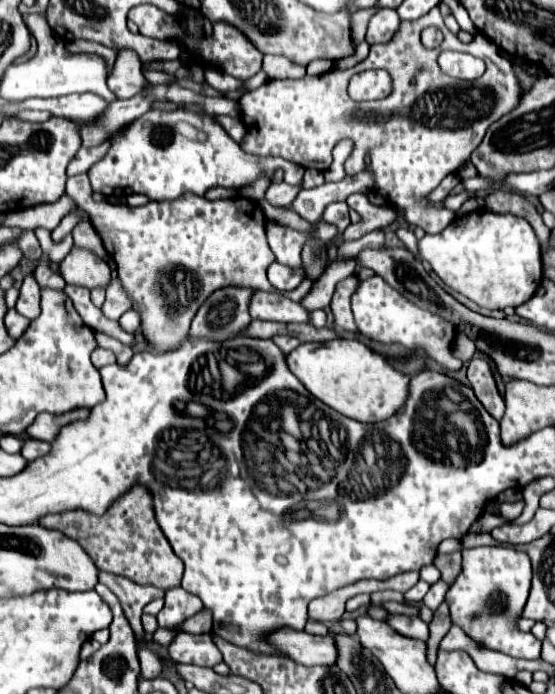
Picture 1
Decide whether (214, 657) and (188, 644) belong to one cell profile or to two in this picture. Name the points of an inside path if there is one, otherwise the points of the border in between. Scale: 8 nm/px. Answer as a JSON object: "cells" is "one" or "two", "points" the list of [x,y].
{"cells":"one","points":[[197,649]]}

